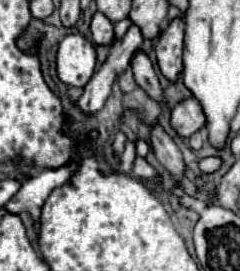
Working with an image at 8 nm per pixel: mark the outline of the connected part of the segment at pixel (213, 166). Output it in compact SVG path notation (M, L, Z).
M207 156L207 158L199 160L199 170L201 170L201 174L213 174L213 172L217 172L221 168L221 164L223 164L223 158Z

